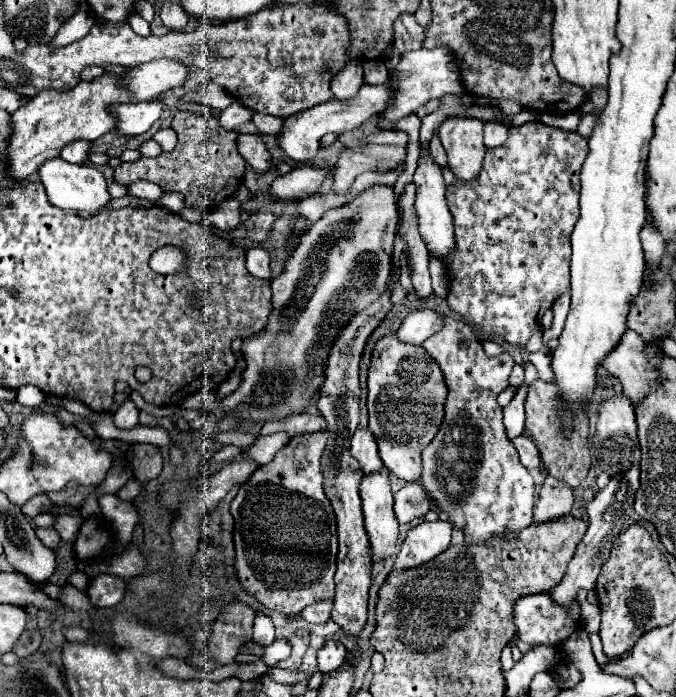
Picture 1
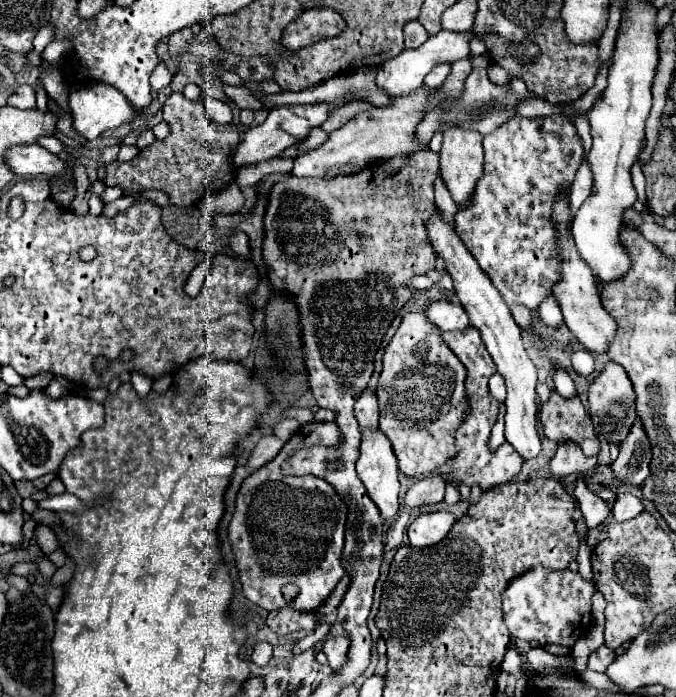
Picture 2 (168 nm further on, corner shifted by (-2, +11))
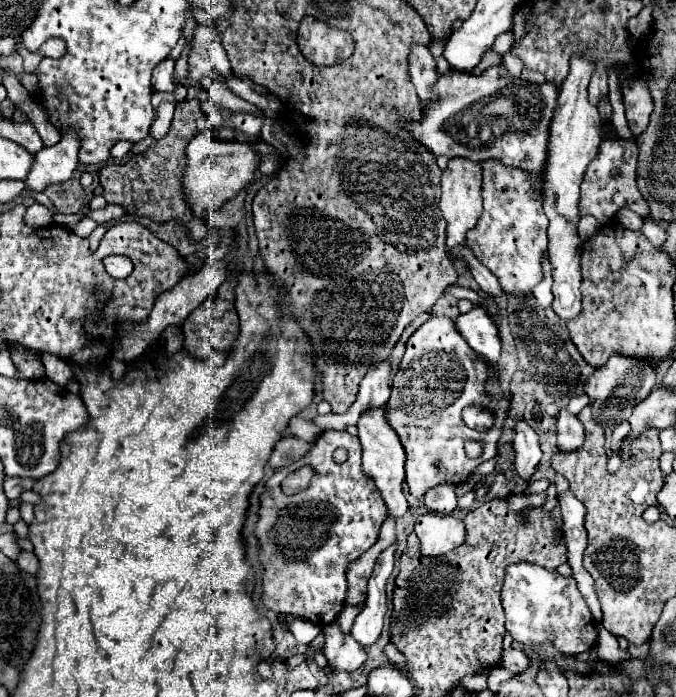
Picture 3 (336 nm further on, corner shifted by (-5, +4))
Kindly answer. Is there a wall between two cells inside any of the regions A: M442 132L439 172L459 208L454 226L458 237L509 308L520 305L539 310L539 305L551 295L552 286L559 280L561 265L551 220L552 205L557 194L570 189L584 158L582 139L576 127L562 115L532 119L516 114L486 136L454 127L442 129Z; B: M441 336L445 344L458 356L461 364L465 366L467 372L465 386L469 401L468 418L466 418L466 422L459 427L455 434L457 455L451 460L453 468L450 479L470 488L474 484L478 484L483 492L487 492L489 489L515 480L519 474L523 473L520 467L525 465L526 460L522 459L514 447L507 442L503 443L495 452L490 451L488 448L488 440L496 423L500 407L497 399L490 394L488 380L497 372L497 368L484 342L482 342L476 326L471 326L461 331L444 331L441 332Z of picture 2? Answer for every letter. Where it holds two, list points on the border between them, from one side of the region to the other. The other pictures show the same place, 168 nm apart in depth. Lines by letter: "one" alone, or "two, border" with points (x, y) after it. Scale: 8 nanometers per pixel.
A: two, border (483, 136), (481, 177), (475, 184), (470, 202), (467, 205), (458, 207)
B: one

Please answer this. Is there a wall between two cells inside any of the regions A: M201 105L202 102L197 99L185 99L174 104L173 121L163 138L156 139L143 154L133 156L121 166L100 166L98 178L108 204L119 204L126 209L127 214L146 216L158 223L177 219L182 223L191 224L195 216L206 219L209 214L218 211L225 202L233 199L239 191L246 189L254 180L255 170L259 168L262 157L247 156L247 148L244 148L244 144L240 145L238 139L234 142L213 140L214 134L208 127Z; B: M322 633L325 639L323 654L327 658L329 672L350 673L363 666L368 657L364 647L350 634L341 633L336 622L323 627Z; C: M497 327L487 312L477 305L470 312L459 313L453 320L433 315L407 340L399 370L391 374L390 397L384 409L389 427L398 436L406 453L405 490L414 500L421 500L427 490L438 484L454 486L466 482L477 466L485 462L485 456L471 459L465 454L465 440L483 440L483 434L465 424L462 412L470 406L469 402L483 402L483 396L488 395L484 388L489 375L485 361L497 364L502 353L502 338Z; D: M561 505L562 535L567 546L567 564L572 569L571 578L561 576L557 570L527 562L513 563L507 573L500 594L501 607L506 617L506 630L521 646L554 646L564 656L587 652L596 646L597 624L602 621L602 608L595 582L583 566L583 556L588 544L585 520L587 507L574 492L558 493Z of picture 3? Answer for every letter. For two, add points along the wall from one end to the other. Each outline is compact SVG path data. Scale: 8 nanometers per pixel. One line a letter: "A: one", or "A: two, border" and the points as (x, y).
A: two, border (208, 127), (203, 128), (185, 148), (186, 167), (182, 191), (191, 210), (196, 215)
B: one
C: two, border (452, 320), (455, 330), (461, 338), (485, 360)
D: two, border (573, 577), (578, 591), (597, 623)

